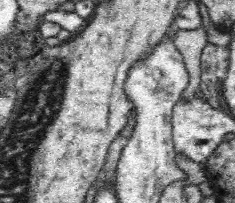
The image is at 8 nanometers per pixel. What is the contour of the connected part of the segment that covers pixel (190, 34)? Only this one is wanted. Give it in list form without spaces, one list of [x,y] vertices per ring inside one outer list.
[[[199,24],[199,27],[192,30],[180,29],[172,40],[181,54],[189,77],[189,83],[182,91],[179,101],[193,101],[193,99],[197,99],[197,91],[200,89],[202,51],[209,43],[207,27]]]

